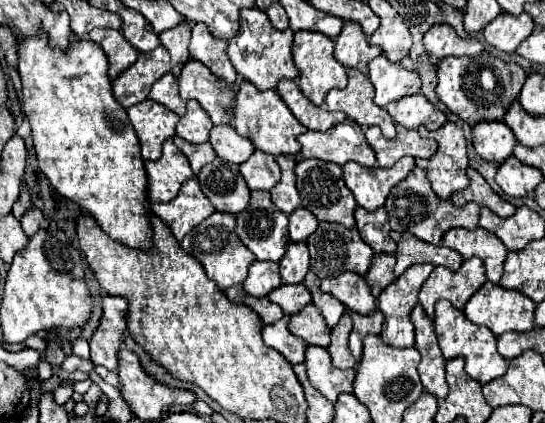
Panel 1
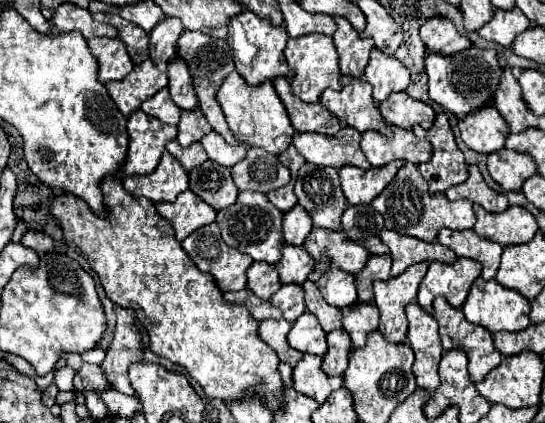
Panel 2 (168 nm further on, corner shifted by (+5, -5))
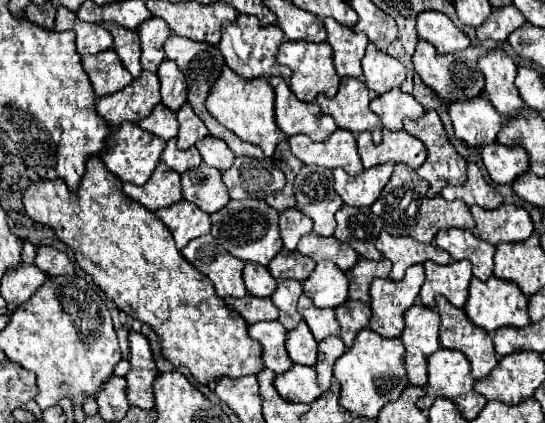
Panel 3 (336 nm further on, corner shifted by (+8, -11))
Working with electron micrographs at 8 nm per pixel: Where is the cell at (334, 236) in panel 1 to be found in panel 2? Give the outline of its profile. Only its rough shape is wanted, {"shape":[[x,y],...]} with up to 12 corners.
{"shape":[[314,227],[304,241],[316,271],[358,273],[370,253],[344,231]]}

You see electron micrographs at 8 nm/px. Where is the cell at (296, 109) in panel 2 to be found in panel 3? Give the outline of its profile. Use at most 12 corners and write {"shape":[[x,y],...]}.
{"shape":[[271,77],[275,121],[287,137],[325,141],[335,121],[299,101],[283,77]]}

